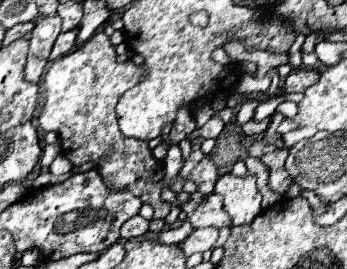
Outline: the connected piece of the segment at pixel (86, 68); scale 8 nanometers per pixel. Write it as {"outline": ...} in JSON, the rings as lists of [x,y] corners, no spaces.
{"outline":[[[98,30],[78,50],[62,56],[60,60],[50,62],[48,70],[44,72],[44,76],[40,80],[40,88],[44,92],[44,102],[42,102],[40,114],[36,118],[36,124],[44,132],[56,132],[58,134],[62,154],[72,164],[80,166],[84,162],[96,162],[98,172],[100,172],[104,184],[110,186],[110,190],[128,190],[130,194],[136,194],[142,202],[146,202],[154,208],[153,219],[165,219],[166,214],[170,212],[170,204],[160,198],[160,190],[164,186],[164,164],[152,156],[152,152],[144,140],[122,136],[122,132],[118,130],[118,120],[116,120],[116,112],[114,112],[122,94],[130,86],[140,82],[140,78],[144,74],[142,68],[144,66],[136,66],[132,60],[116,62],[116,52],[114,52],[110,38],[102,30]]]}

